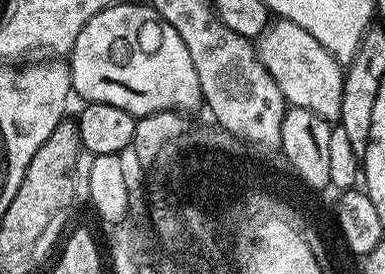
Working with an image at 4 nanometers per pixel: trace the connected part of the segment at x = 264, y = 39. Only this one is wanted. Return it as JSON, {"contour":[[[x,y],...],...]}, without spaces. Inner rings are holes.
{"contour":[[[281,17],[269,21],[268,29],[258,39],[258,53],[260,63],[278,84],[289,107],[306,108],[327,122],[339,123],[345,67],[334,55],[326,52],[322,44],[318,44],[306,28],[298,28],[298,24]]]}

